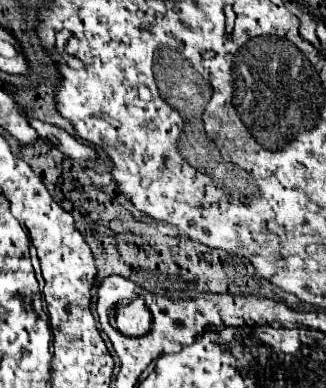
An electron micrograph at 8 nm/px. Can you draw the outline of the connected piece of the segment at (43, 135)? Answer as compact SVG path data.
M28 119L28 123L36 129L38 137L52 143L56 149L60 149L60 153L64 153L70 159L76 161L90 161L96 159L96 151L90 145L84 145L82 141L74 139L72 135L68 135L64 129L54 127L50 123L42 123L38 119Z

